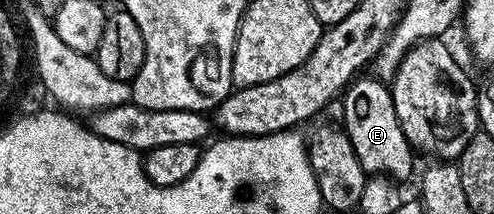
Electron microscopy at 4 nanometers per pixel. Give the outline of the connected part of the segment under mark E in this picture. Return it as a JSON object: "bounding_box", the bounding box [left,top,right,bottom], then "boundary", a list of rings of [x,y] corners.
{"bounding_box":[341,76,416,180],"boundary":[[[374,76],[363,77],[356,77],[341,95],[342,129],[347,131],[353,144],[353,152],[357,154],[361,168],[368,175],[404,180],[411,173],[416,173],[416,151],[412,150],[409,140],[405,140],[405,132],[401,132],[401,124],[397,121],[397,108],[393,108],[393,96],[388,83]]]}

